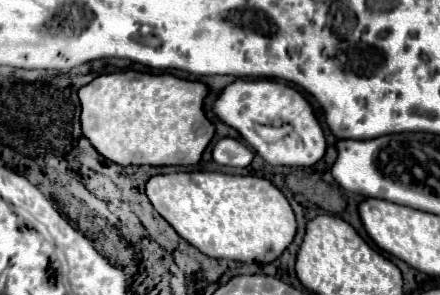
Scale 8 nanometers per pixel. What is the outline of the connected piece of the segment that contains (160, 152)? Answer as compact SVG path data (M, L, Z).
M136 70L102 74L78 90L82 104L82 134L110 162L124 166L194 166L214 136L214 126L202 110L208 88L202 82L182 80L172 74L144 74Z

